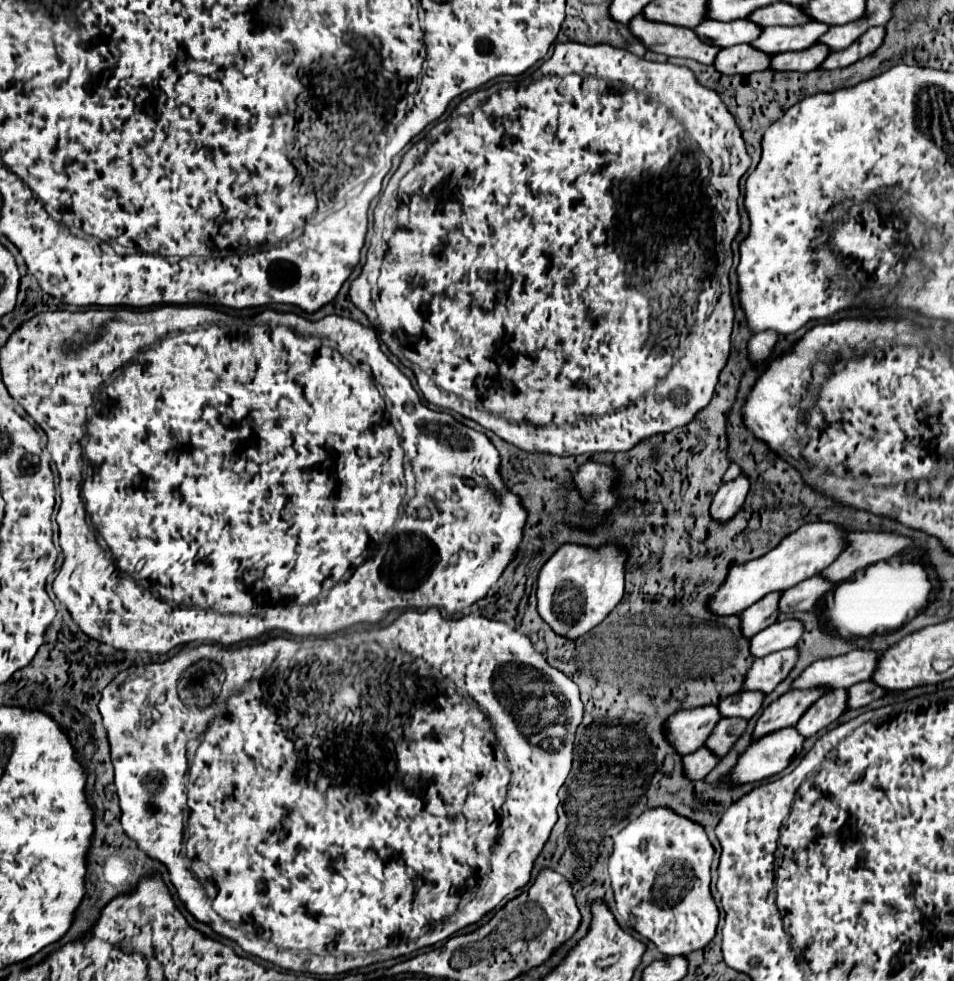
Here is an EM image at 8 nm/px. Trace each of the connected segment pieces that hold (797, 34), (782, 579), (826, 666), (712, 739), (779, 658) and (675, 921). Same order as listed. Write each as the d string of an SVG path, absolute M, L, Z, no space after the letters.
M806 22L802 26L772 26L762 28L760 36L752 42L752 48L760 48L760 52L778 54L778 52L796 52L810 48L816 40L828 30L822 22Z
M814 522L804 524L792 536L786 536L772 552L764 554L762 558L750 560L746 564L736 564L730 568L724 584L708 598L708 610L714 616L736 616L758 602L762 596L770 592L782 592L796 586L802 580L812 578L814 574L822 572L836 556L844 550L844 530L830 522Z
M850 650L844 656L826 658L810 664L792 684L794 690L812 690L812 688L850 688L852 684L870 680L876 670L876 660L880 652Z
M722 718L718 724L716 724L716 728L710 732L710 736L708 736L708 740L704 742L704 746L708 748L708 750L712 750L712 754L716 754L716 756L726 756L728 754L728 750L732 748L732 744L738 740L738 736L744 732L744 728L746 728L746 720L742 720L742 718L730 718L730 720L726 720L726 718Z
M788 648L768 654L760 660L754 660L752 668L744 676L742 690L756 690L762 694L770 694L788 676L792 666L796 664L796 658L798 658L796 648Z
M668 808L646 810L640 818L630 822L614 840L614 852L608 860L608 876L614 892L618 914L628 928L648 938L666 956L686 956L704 948L716 934L720 912L710 894L710 864L714 848L700 824L678 816Z

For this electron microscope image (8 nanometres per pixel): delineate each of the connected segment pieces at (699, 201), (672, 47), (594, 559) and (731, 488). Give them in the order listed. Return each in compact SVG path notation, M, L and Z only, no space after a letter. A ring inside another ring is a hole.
M556 44L552 58L548 58L534 76L514 84L498 82L496 86L478 90L458 104L450 114L450 120L436 124L422 140L412 144L376 206L374 238L368 248L368 260L360 278L350 286L350 298L354 306L368 316L374 328L384 330L380 332L380 338L388 350L400 362L404 360L404 366L414 370L428 404L454 410L526 452L548 452L556 456L626 452L648 436L686 426L696 412L712 400L720 370L726 366L730 354L730 332L734 322L730 298L732 242L740 230L740 212L736 204L740 196L738 182L748 168L750 156L734 116L714 90L696 82L688 68L668 62L646 62L608 44ZM508 114L514 116L504 122L504 116ZM674 152L676 172L672 176ZM704 168L708 194L704 194Z
M642 14L636 16L628 28L632 34L652 52L674 56L674 58L692 58L700 64L712 64L718 50L716 46L704 44L690 28L680 28L672 24L650 22Z
M564 544L542 566L538 576L538 614L558 634L578 640L600 624L624 594L624 562L626 554L616 544L600 550Z
M744 476L736 478L734 482L722 484L720 490L716 492L712 504L710 504L710 516L716 522L732 520L736 516L736 512L742 508L746 494L748 494L748 488L750 488L750 482Z

